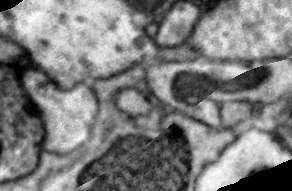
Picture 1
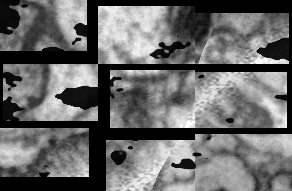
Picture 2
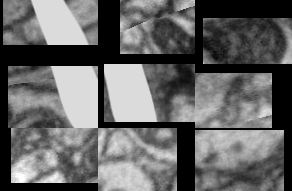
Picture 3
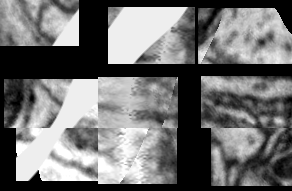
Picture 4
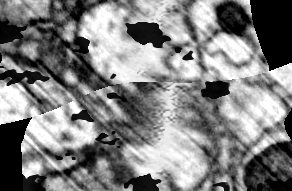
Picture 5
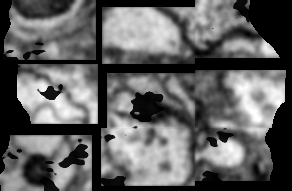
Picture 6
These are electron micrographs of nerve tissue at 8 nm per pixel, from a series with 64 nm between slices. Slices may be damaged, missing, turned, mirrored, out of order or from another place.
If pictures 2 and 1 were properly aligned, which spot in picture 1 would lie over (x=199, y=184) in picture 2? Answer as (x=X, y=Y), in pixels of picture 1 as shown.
(x=235, y=162)

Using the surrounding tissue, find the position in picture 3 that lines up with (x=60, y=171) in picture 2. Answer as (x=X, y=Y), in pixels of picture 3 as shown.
(x=215, y=48)

